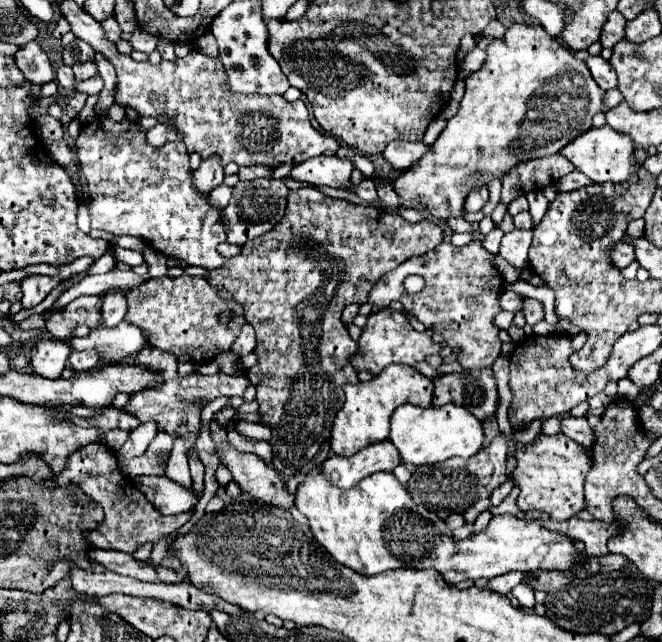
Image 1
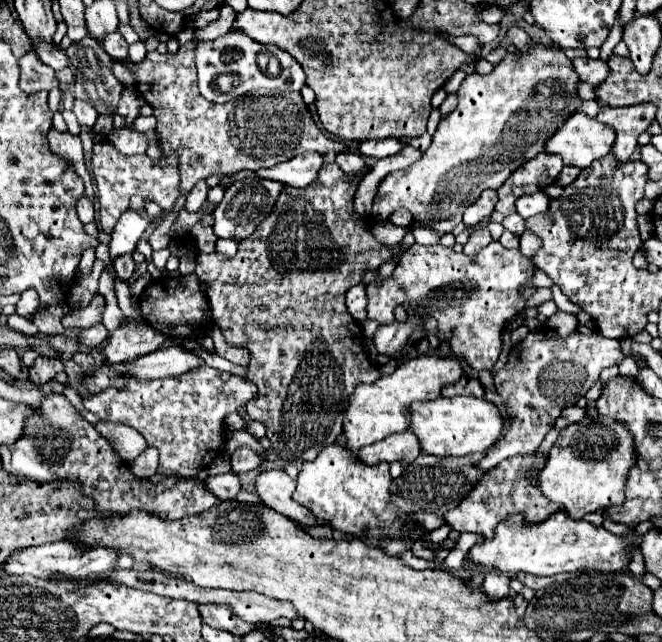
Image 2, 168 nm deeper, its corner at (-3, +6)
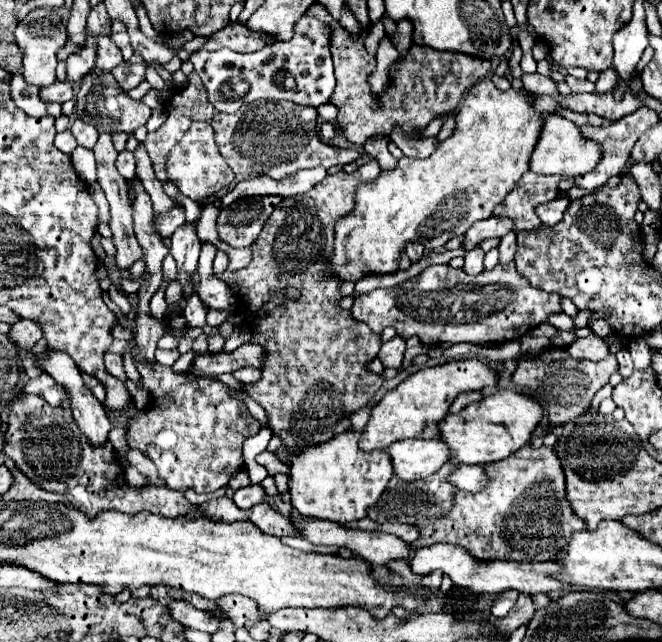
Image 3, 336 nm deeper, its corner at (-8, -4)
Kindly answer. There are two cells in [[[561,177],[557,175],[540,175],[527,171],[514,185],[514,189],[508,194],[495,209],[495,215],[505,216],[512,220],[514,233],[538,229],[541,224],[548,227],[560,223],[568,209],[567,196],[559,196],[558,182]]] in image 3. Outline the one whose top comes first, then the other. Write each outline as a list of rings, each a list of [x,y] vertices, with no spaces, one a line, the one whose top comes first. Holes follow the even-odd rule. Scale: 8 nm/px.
[[[525,172],[507,198],[497,206],[494,214],[512,220],[514,233],[538,229],[541,220],[535,214],[536,206],[555,200],[559,196],[560,179],[557,175]]]
[[[558,196],[555,200],[543,202],[543,204],[536,206],[535,214],[540,218],[541,224],[551,227],[562,221],[569,205],[569,200],[566,197],[567,196]]]

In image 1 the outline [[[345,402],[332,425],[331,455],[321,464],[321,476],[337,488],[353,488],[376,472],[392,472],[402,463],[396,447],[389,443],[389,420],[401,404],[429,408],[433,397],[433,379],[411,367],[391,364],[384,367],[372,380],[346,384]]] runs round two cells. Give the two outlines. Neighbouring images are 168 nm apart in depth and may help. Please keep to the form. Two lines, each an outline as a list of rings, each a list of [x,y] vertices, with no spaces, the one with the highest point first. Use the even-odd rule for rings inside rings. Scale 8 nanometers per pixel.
[[[391,364],[384,367],[372,380],[346,384],[343,387],[345,402],[332,425],[330,436],[331,453],[337,456],[352,456],[369,444],[382,442],[389,436],[389,420],[401,404],[413,404],[419,408],[429,408],[433,397],[433,379],[420,374],[411,367]]]
[[[388,440],[369,444],[352,456],[337,456],[334,453],[321,464],[321,476],[337,488],[353,488],[376,472],[392,472],[402,460]]]

